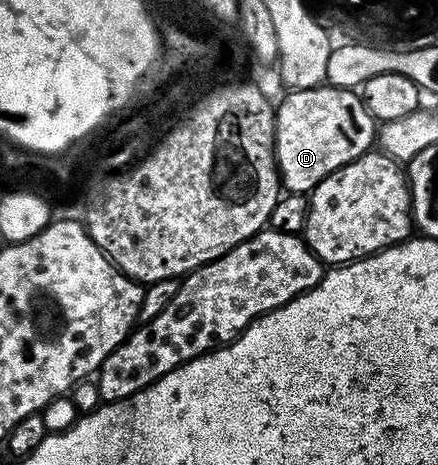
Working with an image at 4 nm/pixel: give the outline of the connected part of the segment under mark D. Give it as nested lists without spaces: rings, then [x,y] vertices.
[[[321,85],[316,88],[291,90],[285,95],[287,96],[286,99],[288,102],[286,102],[282,107],[279,106],[278,118],[275,120],[274,151],[277,170],[281,175],[280,181],[287,192],[290,192],[291,194],[309,194],[309,192],[322,182],[327,175],[331,174],[332,171],[338,170],[340,166],[347,165],[357,159],[360,155],[369,152],[373,148],[372,143],[374,141],[375,144],[378,135],[378,125],[371,112],[369,112],[363,96],[359,92],[352,90],[351,88]]]

